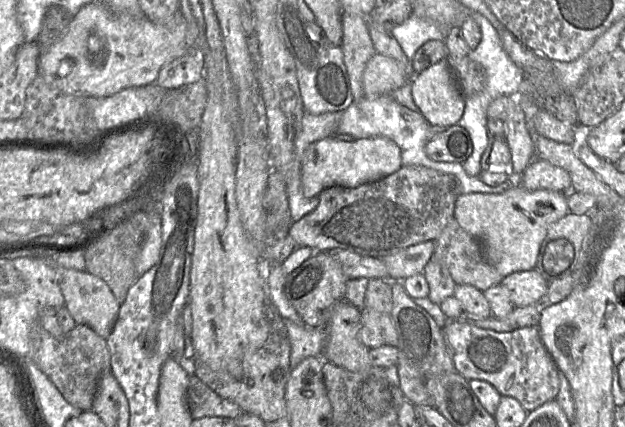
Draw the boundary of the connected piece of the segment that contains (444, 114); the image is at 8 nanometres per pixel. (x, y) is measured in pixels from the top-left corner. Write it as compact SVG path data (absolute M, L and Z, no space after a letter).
M446 58L407 82L411 82L413 100L431 126L449 127L459 122L465 96Z

